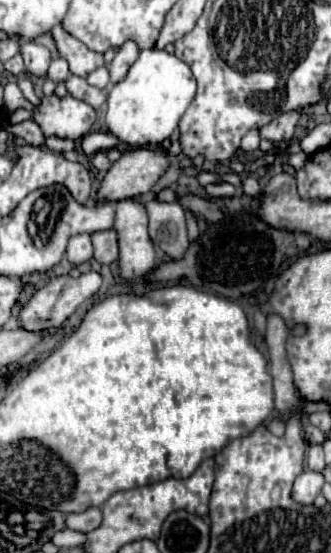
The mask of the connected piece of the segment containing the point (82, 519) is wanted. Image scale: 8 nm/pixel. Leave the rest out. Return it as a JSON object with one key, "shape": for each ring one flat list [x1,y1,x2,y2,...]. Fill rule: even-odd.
{"shape":[[89,508,87,512,81,512,81,514,67,514,67,518,65,518,65,526,69,530,83,532,83,534,95,530,99,524,101,524,101,510,99,508]]}

